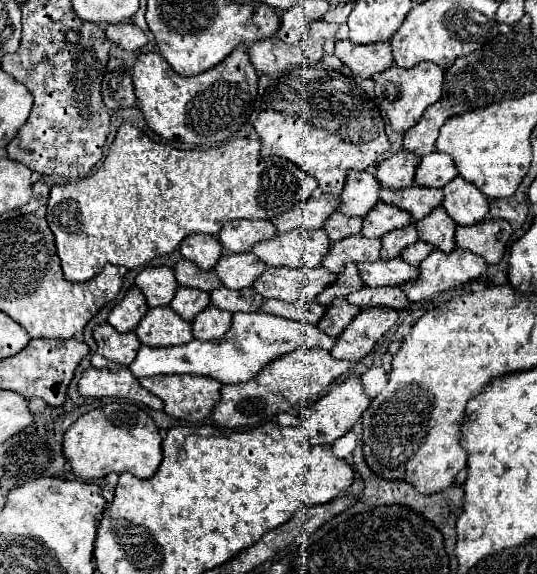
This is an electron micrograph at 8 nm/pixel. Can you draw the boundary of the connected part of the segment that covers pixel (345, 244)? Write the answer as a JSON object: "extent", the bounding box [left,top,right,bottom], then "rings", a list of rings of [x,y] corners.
{"extent":[323,234,381,274],"rings":[[[361,234],[343,238],[329,246],[329,252],[323,258],[323,268],[333,274],[339,274],[345,264],[349,262],[375,262],[379,260],[381,240],[379,238],[365,238]]]}

